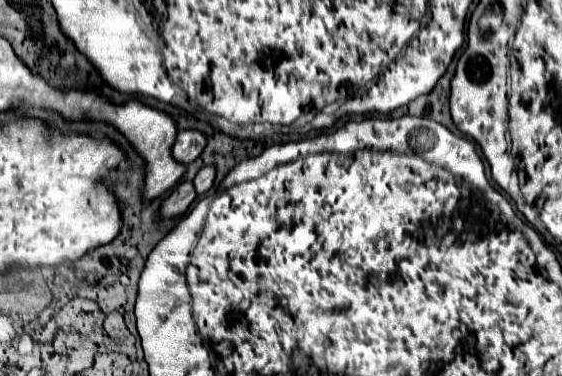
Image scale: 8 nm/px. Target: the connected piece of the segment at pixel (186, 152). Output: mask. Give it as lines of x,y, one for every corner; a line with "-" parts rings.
182,131
178,133
174,145
172,145
172,157
182,163
182,165
188,165
192,163
204,149
206,137
200,133
200,131

